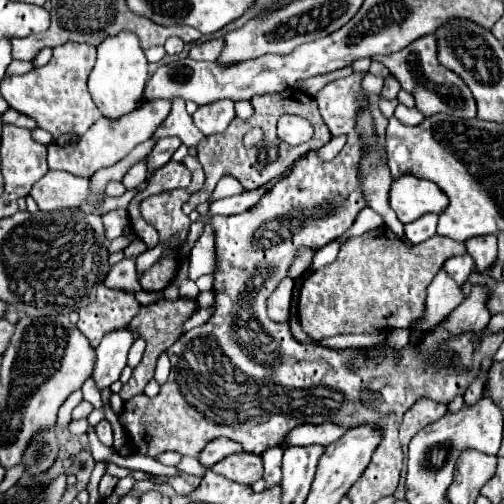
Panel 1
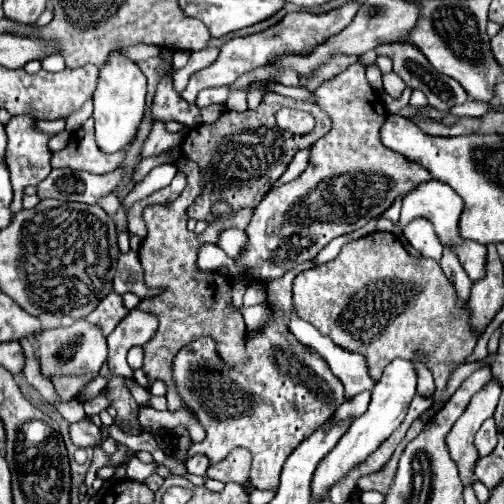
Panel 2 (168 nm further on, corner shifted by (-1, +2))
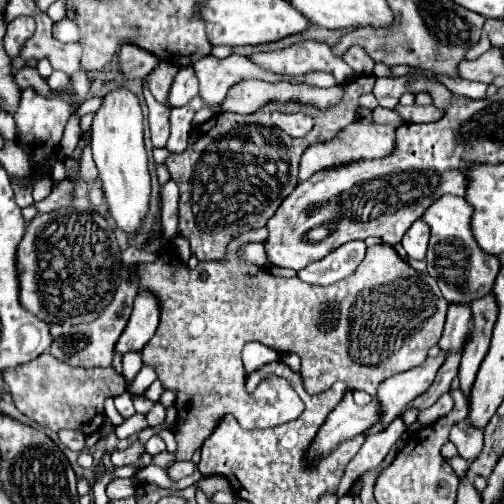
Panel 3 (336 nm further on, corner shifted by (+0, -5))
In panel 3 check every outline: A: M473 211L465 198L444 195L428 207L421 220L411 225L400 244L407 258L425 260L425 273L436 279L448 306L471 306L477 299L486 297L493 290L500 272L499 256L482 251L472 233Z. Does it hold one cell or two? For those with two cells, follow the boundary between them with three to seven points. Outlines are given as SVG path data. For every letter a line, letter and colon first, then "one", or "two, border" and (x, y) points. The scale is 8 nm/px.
A: two, border (421, 220), (430, 229), (425, 259)

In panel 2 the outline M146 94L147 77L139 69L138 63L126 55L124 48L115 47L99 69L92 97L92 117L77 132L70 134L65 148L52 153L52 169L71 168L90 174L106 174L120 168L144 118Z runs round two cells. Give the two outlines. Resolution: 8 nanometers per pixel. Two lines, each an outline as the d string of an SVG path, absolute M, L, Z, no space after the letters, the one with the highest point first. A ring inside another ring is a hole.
M115 47L99 69L92 97L95 136L101 150L117 152L135 139L146 111L146 94L147 77L139 69L138 63L126 55L124 48Z
M90 117L77 132L70 134L65 148L52 153L50 164L52 169L71 168L90 174L106 174L120 168L131 144L133 141L113 153L101 150L95 136L94 118Z

